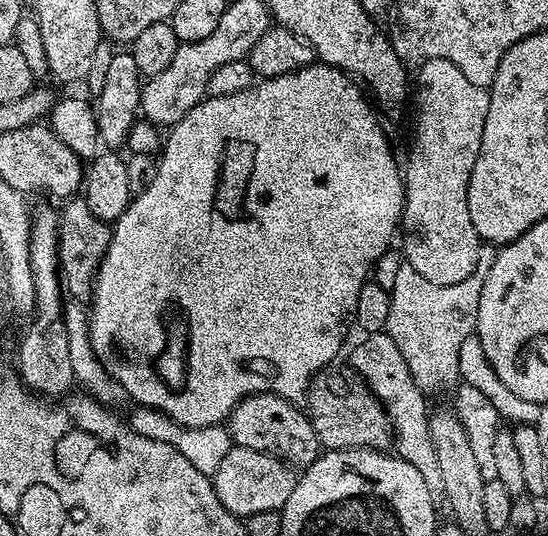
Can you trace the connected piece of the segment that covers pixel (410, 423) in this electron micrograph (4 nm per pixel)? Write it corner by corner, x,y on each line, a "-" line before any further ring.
379,330
362,339
352,352
353,371
369,386
370,390
379,398
381,404
385,407
386,413
390,416
395,431
395,451
397,457
412,464
420,476
424,479
424,484
428,487
429,496
431,496
436,506
441,505
444,500
444,480
441,477
440,464
437,462
436,450
432,445
430,428
430,408
427,408
427,397
415,385
414,378
410,374
410,368
404,355
398,349
398,346
385,330

